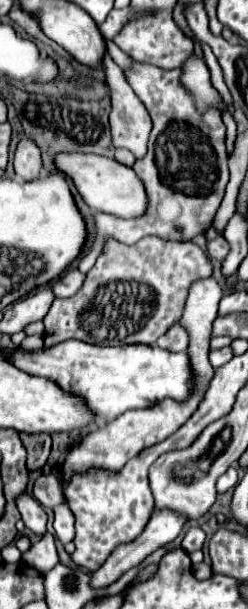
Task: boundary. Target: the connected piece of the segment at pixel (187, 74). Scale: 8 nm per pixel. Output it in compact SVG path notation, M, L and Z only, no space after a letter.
M191 53L191 57L187 57L181 65L181 83L191 93L197 113L205 113L207 109L217 109L219 113L225 111L221 103L223 99L211 85L211 75L205 61L195 53Z

